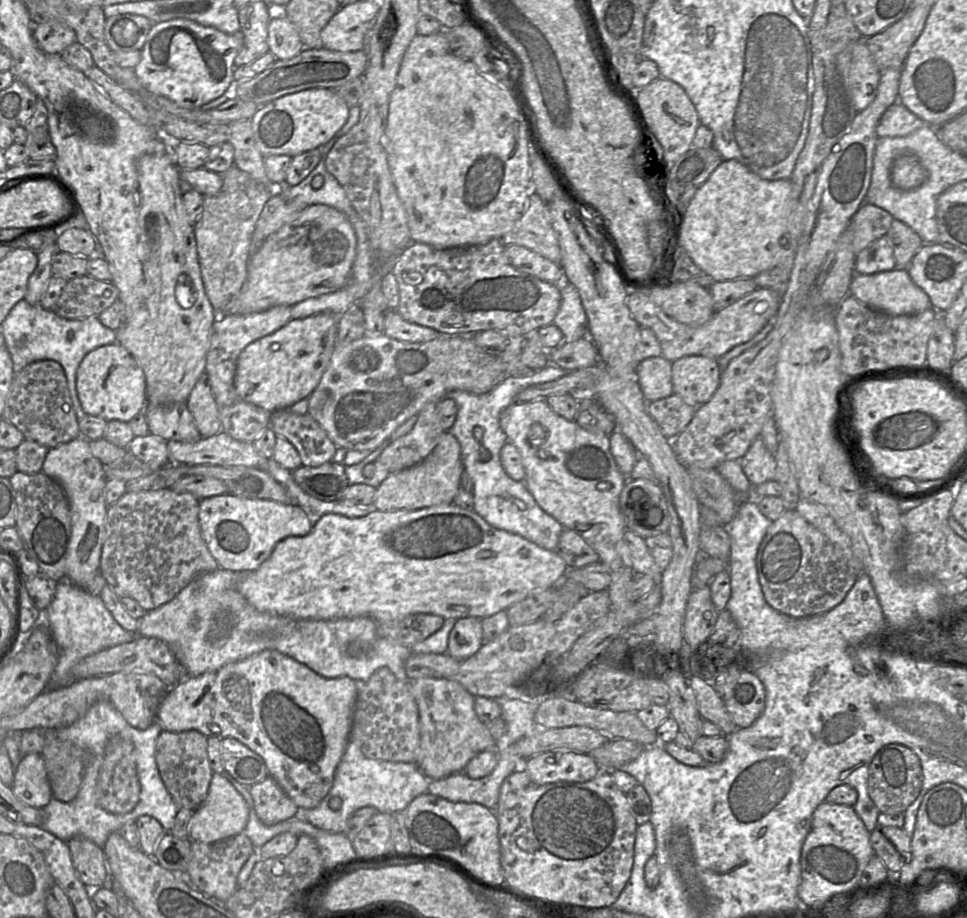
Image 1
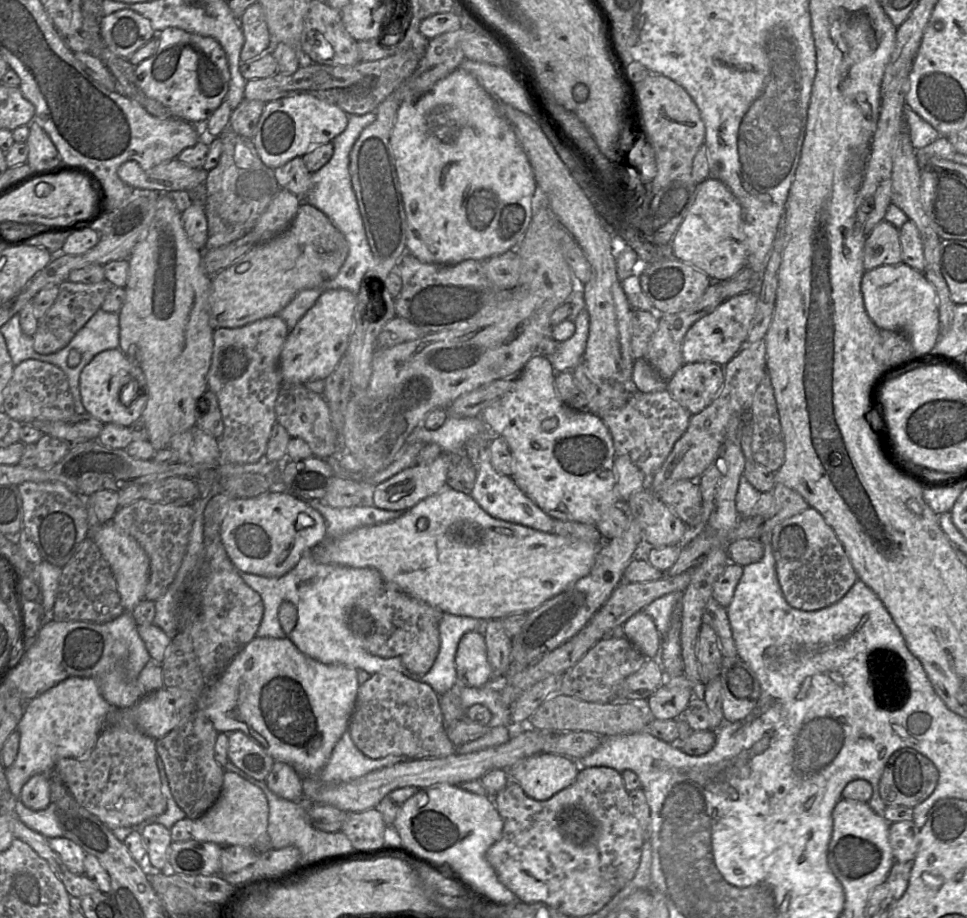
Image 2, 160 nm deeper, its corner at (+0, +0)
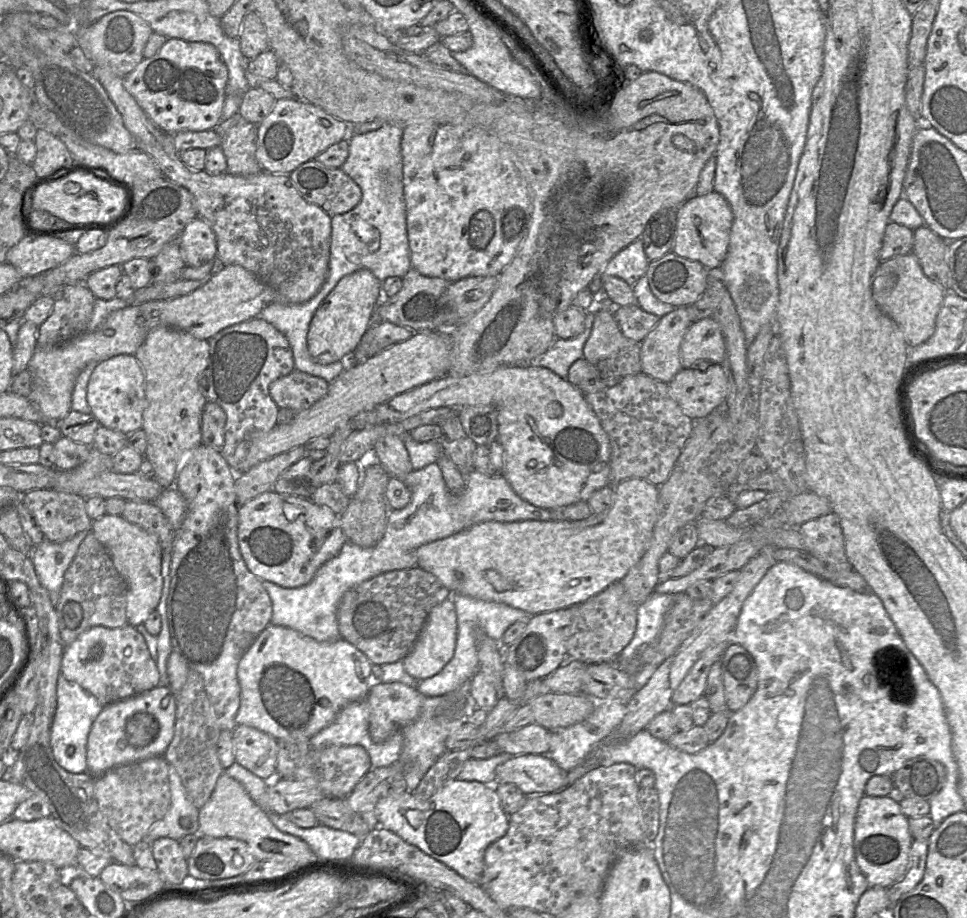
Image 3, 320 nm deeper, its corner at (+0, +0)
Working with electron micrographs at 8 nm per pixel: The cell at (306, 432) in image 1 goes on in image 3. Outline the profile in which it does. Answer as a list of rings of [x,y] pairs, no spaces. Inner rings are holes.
[[[294,369],[272,382],[269,393],[279,408],[301,412],[320,400],[328,389],[324,379]]]

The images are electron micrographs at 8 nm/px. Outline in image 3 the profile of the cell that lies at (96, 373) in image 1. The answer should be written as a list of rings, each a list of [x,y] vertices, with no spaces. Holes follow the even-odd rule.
[[[120,354],[95,364],[87,385],[87,403],[101,426],[126,435],[142,428],[146,406],[144,373],[134,355]]]

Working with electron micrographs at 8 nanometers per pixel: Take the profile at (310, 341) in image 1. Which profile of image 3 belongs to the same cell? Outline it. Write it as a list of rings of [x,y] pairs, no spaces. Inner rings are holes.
[[[360,269],[342,277],[321,302],[310,322],[307,350],[311,359],[320,364],[347,361],[370,328],[382,298],[381,281],[368,269]]]

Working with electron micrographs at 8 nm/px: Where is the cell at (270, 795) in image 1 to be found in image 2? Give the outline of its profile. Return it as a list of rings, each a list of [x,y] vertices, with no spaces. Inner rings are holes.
[[[274,761],[273,767],[265,779],[267,787],[277,796],[289,801],[303,799],[301,776],[284,762]]]

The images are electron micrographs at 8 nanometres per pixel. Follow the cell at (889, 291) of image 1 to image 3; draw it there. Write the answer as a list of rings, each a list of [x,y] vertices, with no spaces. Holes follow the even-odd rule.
[[[912,251],[881,261],[871,277],[870,288],[875,303],[898,324],[909,348],[924,343],[933,335],[946,291],[926,277]]]

